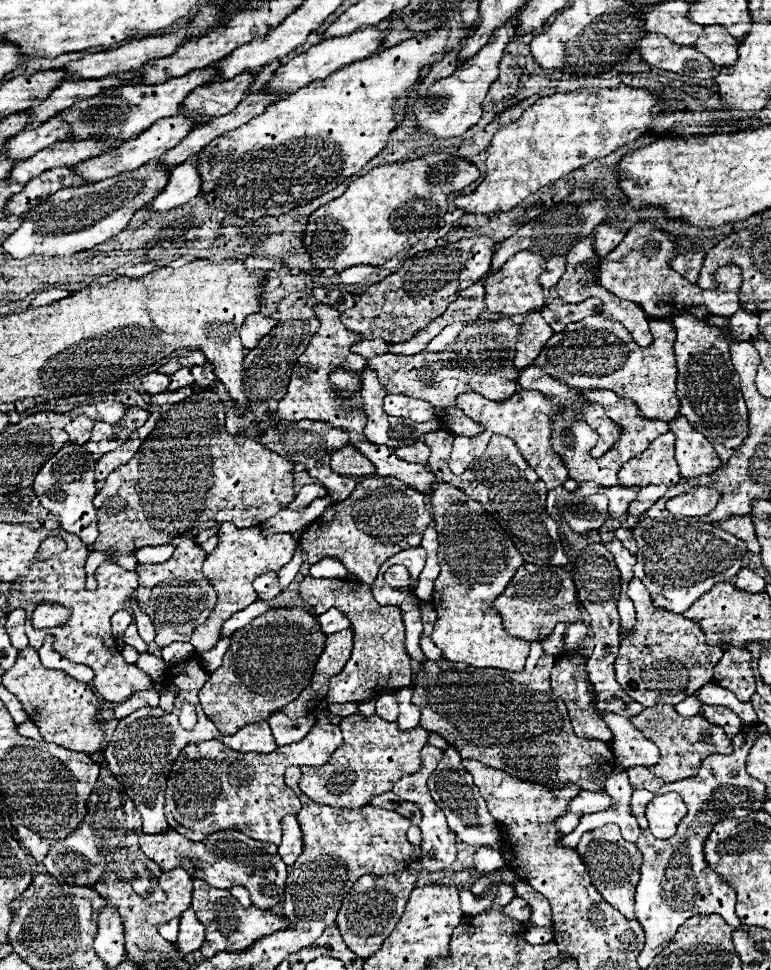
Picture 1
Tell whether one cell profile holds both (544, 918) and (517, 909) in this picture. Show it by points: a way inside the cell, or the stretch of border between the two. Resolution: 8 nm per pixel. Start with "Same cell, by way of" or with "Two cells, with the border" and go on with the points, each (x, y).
Two cells, with the border (515, 896), (522, 897), (522, 899), (525, 899), (526, 903), (530, 906), (531, 917), (529, 918), (529, 924)

